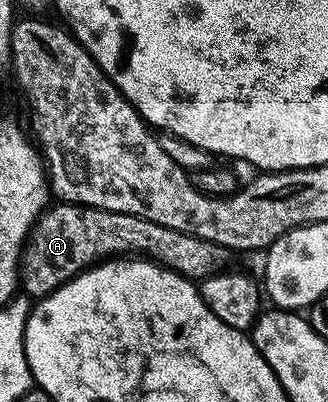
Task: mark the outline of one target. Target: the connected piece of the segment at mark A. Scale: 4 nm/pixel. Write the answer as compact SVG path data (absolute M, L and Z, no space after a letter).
M54 203L39 217L22 251L20 289L31 299L41 299L90 266L127 255L141 255L191 279L205 279L227 268L228 251L222 245L184 231L172 231L172 227L164 227L136 215Z

